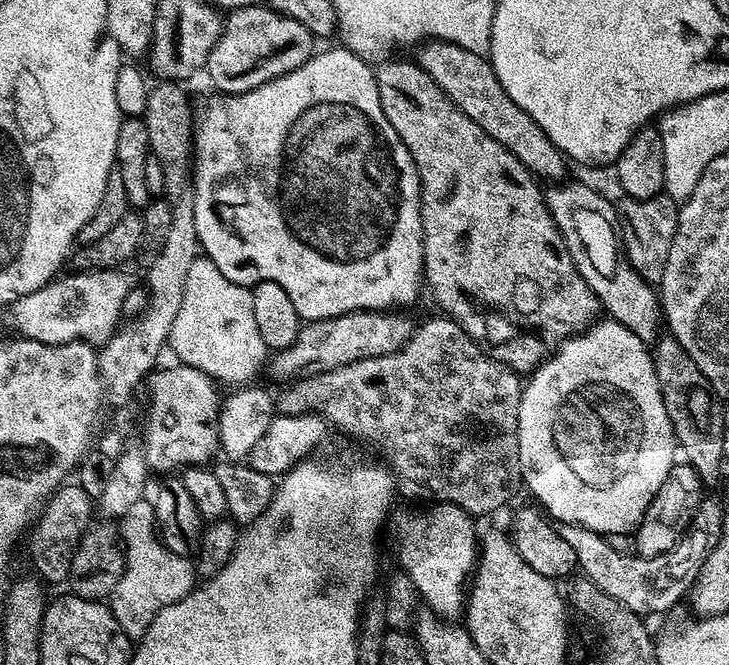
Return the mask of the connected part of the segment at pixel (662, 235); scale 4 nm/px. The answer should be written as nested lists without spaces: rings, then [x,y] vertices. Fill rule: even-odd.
[[[659,194],[645,200],[629,198],[622,200],[616,204],[616,214],[624,256],[643,280],[658,282],[662,278],[666,257],[670,255],[670,242],[674,242],[674,234],[678,226],[680,209],[677,201],[666,194]]]

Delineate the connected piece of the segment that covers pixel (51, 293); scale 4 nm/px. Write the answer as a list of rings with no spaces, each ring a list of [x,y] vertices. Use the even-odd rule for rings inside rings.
[[[80,270],[75,274],[53,278],[10,305],[6,315],[23,339],[43,344],[83,340],[86,344],[103,346],[116,333],[122,324],[124,300],[134,289],[131,278],[124,270]]]

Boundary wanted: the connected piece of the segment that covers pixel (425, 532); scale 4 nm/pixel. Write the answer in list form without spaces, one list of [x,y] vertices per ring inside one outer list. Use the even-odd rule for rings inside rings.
[[[432,502],[429,505],[425,512],[397,507],[390,516],[390,532],[392,528],[396,552],[400,555],[399,567],[410,576],[416,595],[427,611],[442,620],[456,622],[465,611],[466,585],[478,563],[477,521],[456,504]]]

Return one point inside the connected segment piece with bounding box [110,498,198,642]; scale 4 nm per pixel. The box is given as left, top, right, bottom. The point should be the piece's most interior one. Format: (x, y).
(153, 578)

